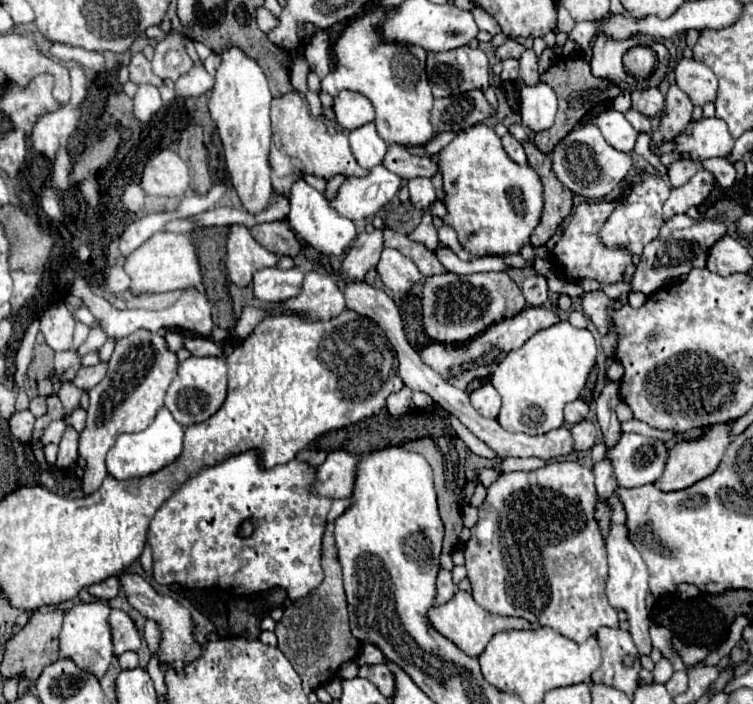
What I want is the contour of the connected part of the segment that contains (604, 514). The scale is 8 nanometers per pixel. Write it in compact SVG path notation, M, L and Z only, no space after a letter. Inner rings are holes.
M599 501L599 503L597 503L595 519L599 519L599 527L601 527L603 537L607 537L607 531L609 531L609 507L607 507L605 501Z

